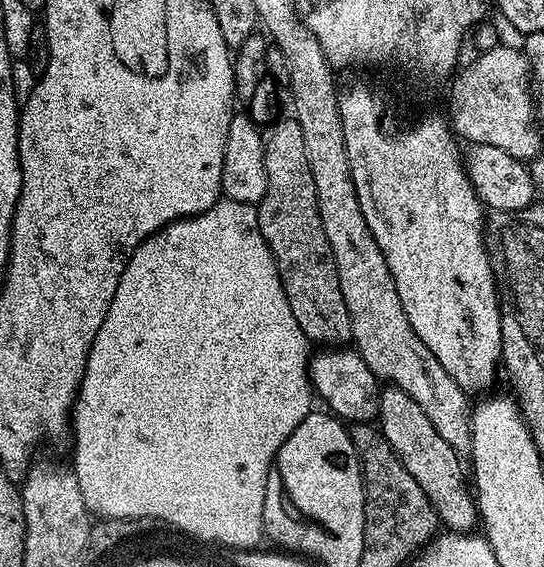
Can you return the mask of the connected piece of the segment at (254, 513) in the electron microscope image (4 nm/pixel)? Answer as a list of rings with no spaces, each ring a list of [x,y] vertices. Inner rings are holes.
[[[220,197],[205,212],[194,214],[191,218],[180,218],[164,226],[155,234],[150,234],[144,242],[138,246],[131,254],[131,259],[127,261],[125,272],[117,284],[117,292],[113,296],[113,304],[109,304],[109,312],[97,328],[97,336],[87,353],[87,367],[83,373],[83,382],[79,385],[79,393],[75,395],[77,400],[77,442],[79,443],[79,463],[81,464],[81,480],[83,481],[83,495],[87,497],[96,508],[103,514],[127,514],[134,512],[139,514],[160,514],[160,516],[170,516],[172,521],[186,524],[188,529],[202,532],[206,538],[224,538],[229,540],[238,549],[246,550],[260,545],[259,541],[264,541],[263,533],[263,487],[265,479],[269,476],[271,466],[275,462],[277,452],[281,444],[305,420],[305,416],[312,413],[311,398],[313,402],[313,391],[309,377],[309,343],[301,328],[297,324],[297,319],[293,317],[293,308],[289,308],[289,300],[285,300],[285,288],[281,284],[281,276],[277,272],[277,264],[271,255],[269,244],[265,244],[265,236],[261,236],[259,227],[259,211],[255,206],[250,206],[244,202],[234,202],[232,198]]]

